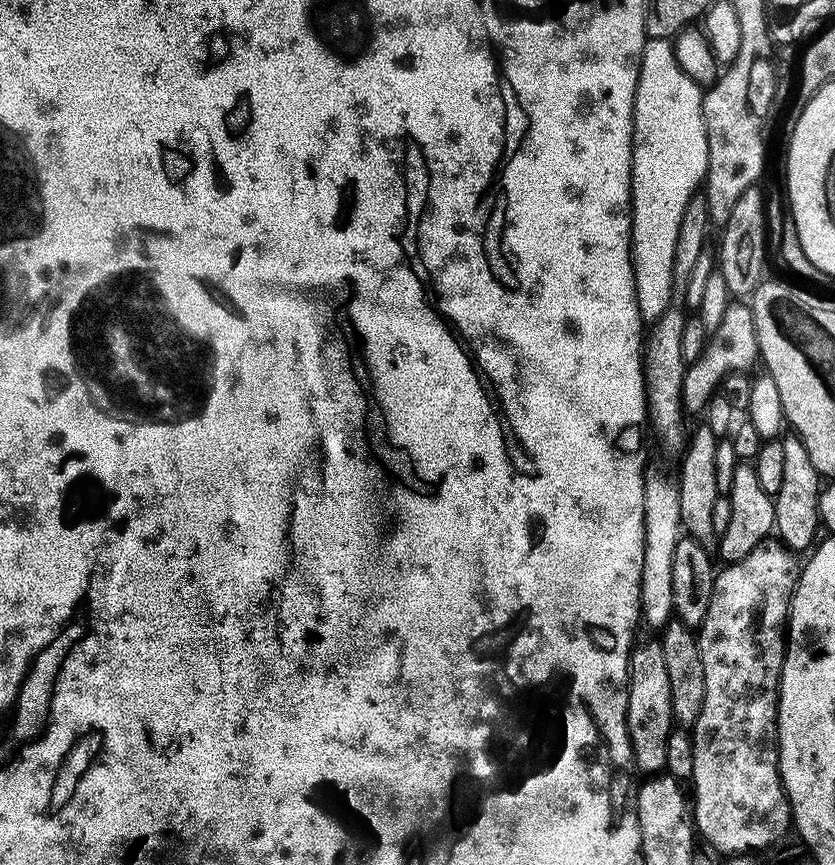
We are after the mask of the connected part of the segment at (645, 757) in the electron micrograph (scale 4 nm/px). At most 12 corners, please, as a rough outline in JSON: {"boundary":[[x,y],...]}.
{"boundary":[[632,649],[628,733],[641,773],[668,767],[676,724],[666,650]]}

